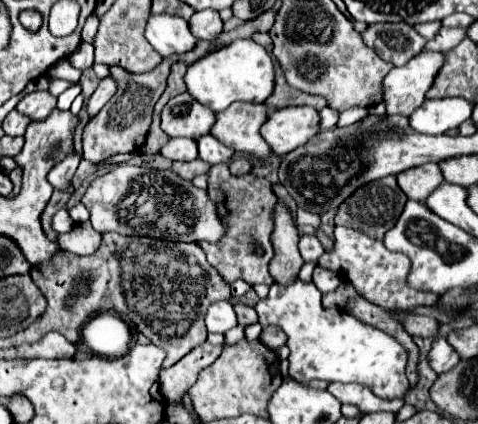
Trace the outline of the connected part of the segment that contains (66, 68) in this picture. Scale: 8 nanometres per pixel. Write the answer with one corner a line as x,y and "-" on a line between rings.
64,57
64,59
60,59
60,61
48,71
48,75
52,75
52,77
62,77
62,79
66,79
66,81
78,81
80,75
82,75
82,71
76,69
76,67
70,63
68,57

